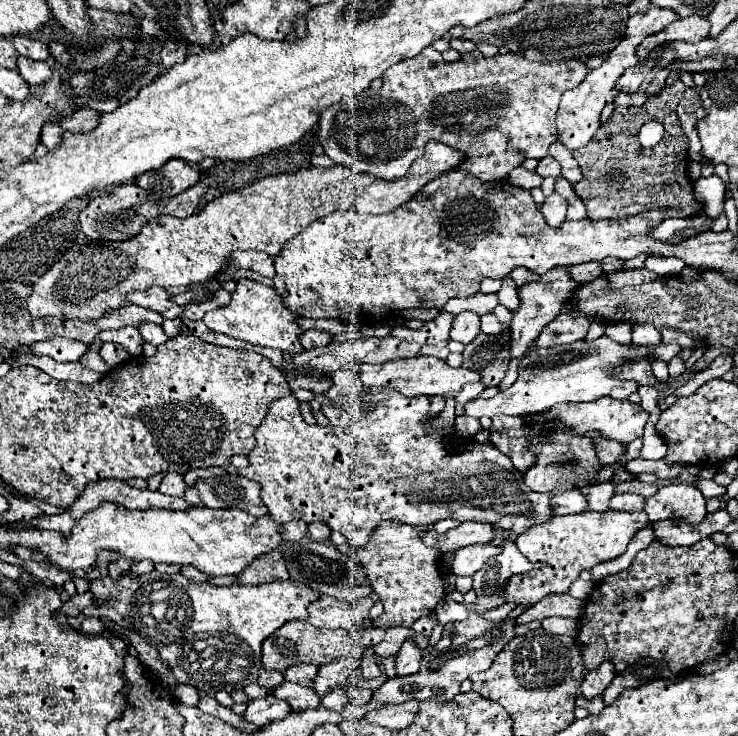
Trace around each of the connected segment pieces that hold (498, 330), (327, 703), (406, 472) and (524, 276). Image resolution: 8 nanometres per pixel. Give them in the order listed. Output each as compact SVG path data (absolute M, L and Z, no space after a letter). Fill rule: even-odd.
M488 312L488 314L482 316L482 332L484 334L496 334L496 336L500 336L504 332L504 326L498 322L498 318L494 314Z
M336 688L336 690L330 690L324 698L322 698L322 706L328 708L328 710L334 710L334 712L342 712L348 704L348 694L346 690L342 688Z
M384 390L384 398L368 398L366 394L364 402L370 402L374 412L344 428L308 426L300 412L300 400L294 396L280 398L270 406L264 422L256 430L256 446L248 454L250 466L240 468L238 472L262 484L262 500L276 522L282 524L294 518L302 518L304 522L322 520L332 530L342 532L352 548L360 548L382 520L396 520L412 526L434 524L440 518L456 518L460 522L474 520L510 530L518 536L552 518L550 496L524 486L522 474L514 466L496 466L496 462L490 460L490 454L502 452L492 444L480 446L470 440L462 442L456 438L424 434L420 426L426 426L428 430L428 420L432 418L430 400L426 396L406 398L404 394Z
M514 268L510 274L508 274L514 282L516 282L516 286L522 286L524 282L530 282L530 280L538 280L540 276L538 274L534 274L534 272L530 272L530 270L526 270L526 268Z

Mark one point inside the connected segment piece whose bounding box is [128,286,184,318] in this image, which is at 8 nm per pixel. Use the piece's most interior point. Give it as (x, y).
(156, 298)

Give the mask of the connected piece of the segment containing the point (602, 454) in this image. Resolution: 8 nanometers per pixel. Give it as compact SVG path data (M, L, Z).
M592 434L592 438L596 442L596 454L598 454L602 466L608 466L608 464L618 462L618 456L624 452L624 446L622 444L612 442L612 440L606 440L606 438L600 438L600 434Z

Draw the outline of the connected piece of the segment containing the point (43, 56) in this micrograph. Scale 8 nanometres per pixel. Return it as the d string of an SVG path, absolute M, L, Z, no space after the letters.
M12 38L16 50L20 52L20 56L30 58L30 60L48 60L48 46L36 38Z

